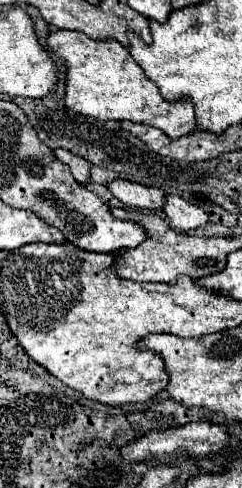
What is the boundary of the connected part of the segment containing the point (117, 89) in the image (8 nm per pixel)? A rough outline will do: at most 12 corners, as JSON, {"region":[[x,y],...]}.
{"region":[[49,32],[67,66],[65,106],[169,138],[195,130],[189,100],[167,102],[129,50]]}

